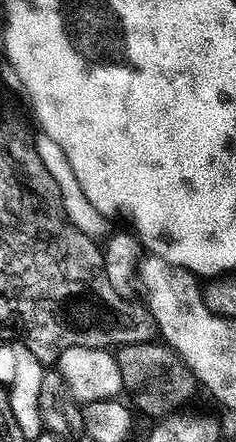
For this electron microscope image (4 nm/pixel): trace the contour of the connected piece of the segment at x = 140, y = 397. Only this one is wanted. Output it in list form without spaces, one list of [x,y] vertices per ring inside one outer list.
[[[162,342],[124,344],[117,349],[122,387],[134,399],[133,407],[153,418],[161,418],[185,409],[194,396],[194,372],[173,348]]]

